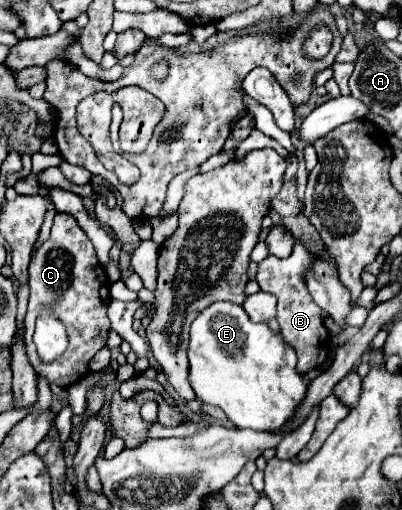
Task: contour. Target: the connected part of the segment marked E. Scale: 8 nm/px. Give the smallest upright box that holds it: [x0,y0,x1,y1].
[190,302,320,432]

